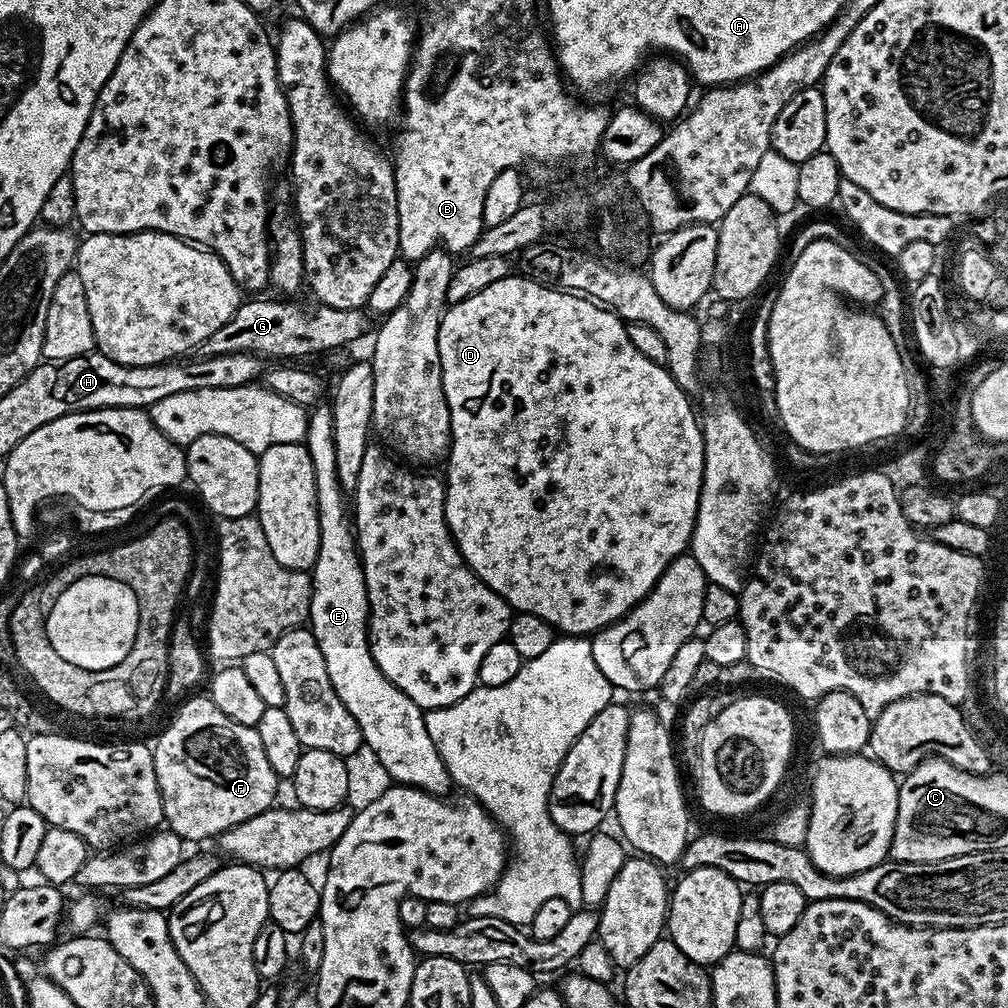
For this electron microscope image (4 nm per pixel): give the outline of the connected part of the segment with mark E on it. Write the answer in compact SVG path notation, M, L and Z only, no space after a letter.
M331 407L311 409L306 447L316 472L316 509L320 523L320 545L316 562L310 569L312 601L307 623L318 642L318 650L322 650L326 674L330 674L330 686L334 686L334 694L342 698L342 706L354 714L354 722L358 722L362 730L363 744L374 750L392 782L421 788L432 796L447 797L448 788L451 789L453 783L434 742L430 742L430 734L426 734L425 709L406 698L406 694L402 694L402 690L398 690L398 686L378 670L378 662L374 662L372 657L368 643L368 587L354 541L350 512L344 509L346 493L340 487L336 473Z

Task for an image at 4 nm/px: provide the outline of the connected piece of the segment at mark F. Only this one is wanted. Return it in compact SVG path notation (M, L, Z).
M204 694L189 695L177 708L180 709L176 717L169 722L160 741L154 744L152 753L167 827L185 842L212 840L272 808L277 803L278 777L266 758L266 750L262 750L262 738L258 738L255 728L242 726L242 722L234 722L234 718L226 718L226 714L222 714L222 710L218 710L218 706L214 706Z

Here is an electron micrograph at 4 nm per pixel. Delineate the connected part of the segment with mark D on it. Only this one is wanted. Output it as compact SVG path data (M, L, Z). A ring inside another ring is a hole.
M515 274L503 276L498 282L486 286L486 290L478 290L478 294L451 305L441 315L440 329L438 330L438 354L440 355L440 373L444 379L444 393L450 410L450 422L452 423L450 451L446 456L448 476L446 475L446 487L444 489L444 517L448 523L448 529L452 531L452 539L456 541L456 546L464 555L464 561L468 563L468 567L475 572L477 578L483 584L490 586L490 590L498 593L507 602L509 608L517 613L529 612L534 614L552 625L553 629L560 631L561 628L561 633L583 637L585 634L595 634L601 628L605 628L606 625L622 619L635 604L639 604L651 592L660 575L666 570L668 563L689 551L692 543L692 531L696 525L696 511L700 502L700 487L704 477L704 434L701 421L698 416L696 420L695 414L692 413L692 404L688 401L691 400L689 393L681 388L680 381L673 378L672 373L668 371L665 365L650 362L650 358L646 358L646 354L638 354L634 342L630 342L628 337L625 321L619 320L613 312L608 312L599 304L594 304L591 300L577 296L571 291L568 291L569 293L559 292L556 288L548 288L552 286L547 283L537 282L532 278L527 279L523 280L522 277L515 276Z

